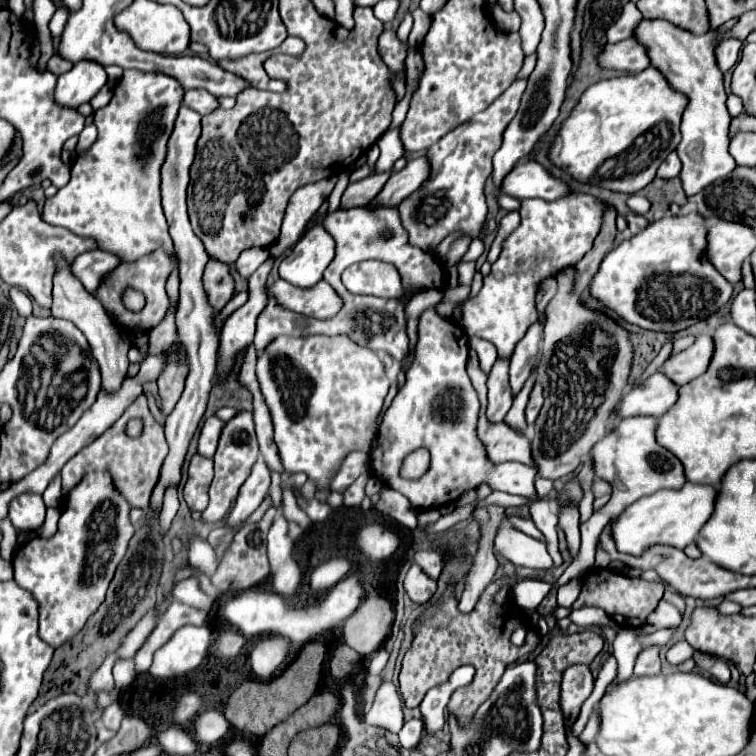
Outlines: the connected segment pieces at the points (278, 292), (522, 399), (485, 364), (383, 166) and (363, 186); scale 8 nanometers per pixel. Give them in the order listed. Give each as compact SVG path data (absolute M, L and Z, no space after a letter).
M279 279L271 287L267 287L267 295L273 295L277 303L295 313L323 321L335 317L343 307L343 299L325 279L321 279L321 283L309 289L301 289L285 279Z
M531 375L531 379L527 379L527 383L523 385L523 389L517 393L517 399L513 401L513 407L509 409L507 417L505 417L505 423L515 427L517 431L525 433L527 431L527 423L525 423L525 405L529 401L529 393L533 389L533 383L535 383L535 375Z
M471 337L469 345L471 345L471 349L477 351L479 361L481 361L481 369L485 373L489 373L489 367L493 367L493 363L497 359L497 349L493 347L493 343L489 343L487 339L481 339L481 337Z
M401 125L387 131L379 141L377 141L379 149L381 149L381 155L373 167L373 173L387 173L387 171L393 171L393 165L399 157L403 157L405 153L405 147L403 147L403 141L401 141Z
M391 173L387 175L369 175L365 177L363 181L357 181L357 183L349 183L349 187L345 189L343 193L343 201L341 201L341 207L343 209L349 209L349 207L361 207L361 205L367 205L379 191L381 187L385 185L385 181L389 179Z

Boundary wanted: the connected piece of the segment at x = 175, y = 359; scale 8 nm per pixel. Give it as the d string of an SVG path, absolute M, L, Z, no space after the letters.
M175 341L161 355L167 359L167 363L157 379L157 385L159 385L159 395L163 399L163 413L169 415L169 411L173 411L175 403L183 393L185 379L189 375L189 359L185 357L183 345L179 341Z

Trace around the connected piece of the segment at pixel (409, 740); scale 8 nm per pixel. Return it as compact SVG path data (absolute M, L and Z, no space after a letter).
M409 719L405 721L403 729L399 731L399 741L401 741L401 747L403 749L415 749L421 741L421 733L423 733L423 723L421 719Z

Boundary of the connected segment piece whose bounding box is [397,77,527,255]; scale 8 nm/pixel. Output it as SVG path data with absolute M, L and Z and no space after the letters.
M527 77L517 79L485 111L477 113L471 121L463 123L461 127L455 127L451 133L447 133L433 147L427 149L427 153L423 155L431 167L427 181L415 193L403 199L397 207L401 223L409 235L409 243L413 247L419 247L429 255L435 255L437 245L455 231L461 231L467 237L481 235L487 219L487 203L483 191L491 175L491 157L501 147L507 125L517 115L525 87Z

